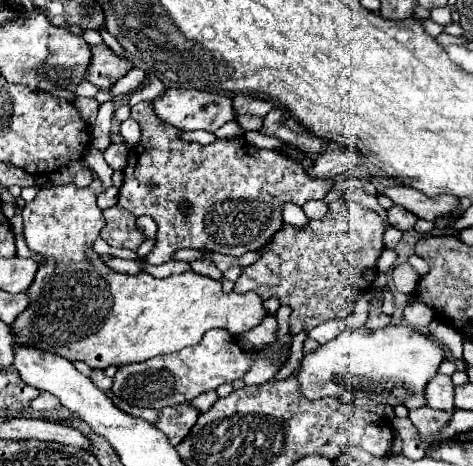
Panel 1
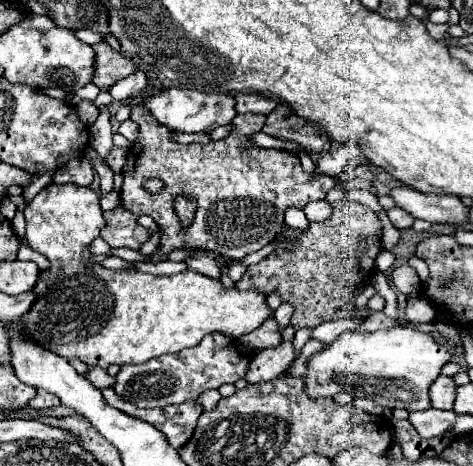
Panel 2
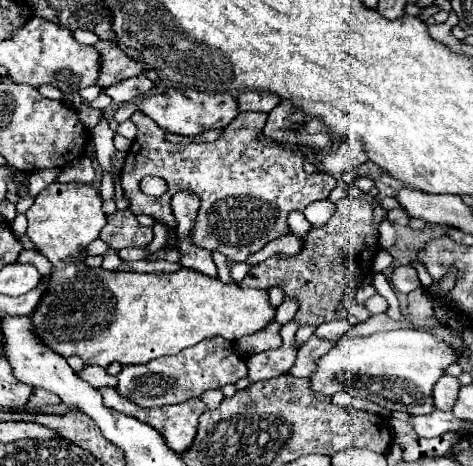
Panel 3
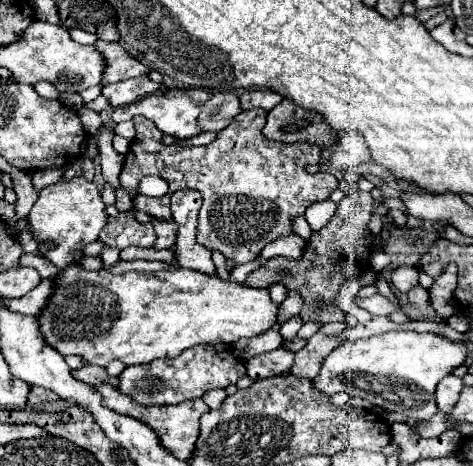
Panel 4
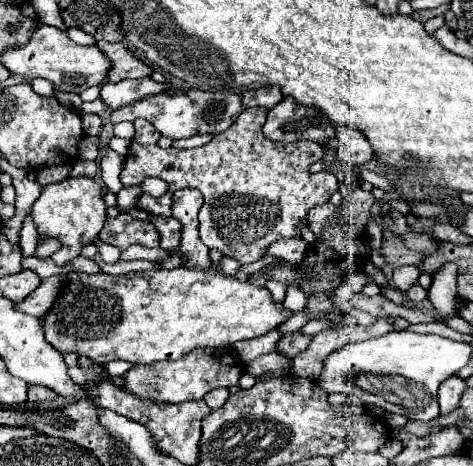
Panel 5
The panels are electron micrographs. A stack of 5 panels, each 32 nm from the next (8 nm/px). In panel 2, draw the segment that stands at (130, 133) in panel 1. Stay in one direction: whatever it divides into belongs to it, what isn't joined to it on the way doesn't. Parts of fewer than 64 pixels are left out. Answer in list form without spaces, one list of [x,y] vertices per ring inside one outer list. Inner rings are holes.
[[[124,120],[122,124],[120,124],[120,128],[118,128],[118,132],[130,142],[130,144],[134,144],[136,140],[138,140],[138,128],[136,128],[136,122],[134,120]]]

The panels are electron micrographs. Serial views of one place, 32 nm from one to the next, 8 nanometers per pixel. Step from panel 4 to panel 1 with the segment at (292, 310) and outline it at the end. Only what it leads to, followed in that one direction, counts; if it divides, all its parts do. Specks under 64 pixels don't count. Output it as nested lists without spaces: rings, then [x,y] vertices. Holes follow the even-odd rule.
[[[282,306],[275,313],[278,322],[278,338],[276,342],[264,346],[258,352],[246,352],[238,346],[238,342],[234,340],[232,334],[228,334],[228,330],[222,328],[214,328],[210,332],[204,334],[202,342],[190,348],[184,348],[180,352],[174,354],[164,354],[164,356],[156,356],[152,360],[144,360],[140,364],[126,364],[120,366],[118,372],[114,374],[114,384],[112,384],[112,394],[132,406],[138,408],[156,408],[162,410],[166,406],[176,406],[176,404],[184,404],[196,396],[200,396],[202,392],[208,390],[216,390],[220,385],[230,384],[238,378],[242,378],[252,364],[266,356],[268,350],[280,352],[280,350],[288,350],[292,344],[292,334],[290,334],[290,326],[288,326],[288,314],[290,308]],[[244,370],[244,374],[242,374]],[[224,372],[224,378],[222,378]],[[232,374],[236,374],[236,378],[232,380]]]

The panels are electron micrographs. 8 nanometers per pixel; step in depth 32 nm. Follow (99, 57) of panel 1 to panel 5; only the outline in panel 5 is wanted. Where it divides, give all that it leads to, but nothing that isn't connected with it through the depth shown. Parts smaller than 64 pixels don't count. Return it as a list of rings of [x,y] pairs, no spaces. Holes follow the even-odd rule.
[[[96,42],[96,46],[112,62],[112,68],[108,70],[108,82],[120,82],[124,78],[144,78],[152,74],[152,70],[144,62],[134,58],[120,42]]]

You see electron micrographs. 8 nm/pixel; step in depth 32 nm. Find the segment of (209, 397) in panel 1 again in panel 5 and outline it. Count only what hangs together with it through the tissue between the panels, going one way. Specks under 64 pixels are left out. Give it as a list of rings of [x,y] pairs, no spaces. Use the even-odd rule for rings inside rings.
[[[212,390],[212,392],[208,392],[208,396],[204,396],[204,402],[212,410],[216,410],[216,408],[222,408],[222,404],[226,402],[226,398],[228,398],[228,390]]]

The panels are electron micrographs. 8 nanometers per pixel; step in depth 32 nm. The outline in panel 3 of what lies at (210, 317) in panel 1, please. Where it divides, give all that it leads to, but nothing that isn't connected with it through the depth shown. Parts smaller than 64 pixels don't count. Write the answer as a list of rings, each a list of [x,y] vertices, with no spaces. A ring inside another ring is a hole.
[[[50,184],[42,190],[30,210],[28,218],[28,238],[34,248],[50,256],[52,274],[40,280],[44,286],[44,296],[38,308],[30,314],[34,334],[50,350],[58,352],[64,358],[80,356],[84,364],[96,364],[106,368],[112,362],[120,364],[146,364],[154,358],[166,354],[178,354],[188,346],[196,346],[204,338],[224,336],[226,340],[238,340],[246,334],[262,330],[268,322],[274,320],[274,308],[268,302],[266,290],[240,288],[234,282],[222,284],[218,278],[204,276],[200,272],[182,268],[176,274],[138,274],[138,272],[112,272],[104,268],[90,268],[84,260],[88,258],[88,244],[98,238],[100,230],[106,226],[106,216],[102,212],[102,198],[94,184]]]

